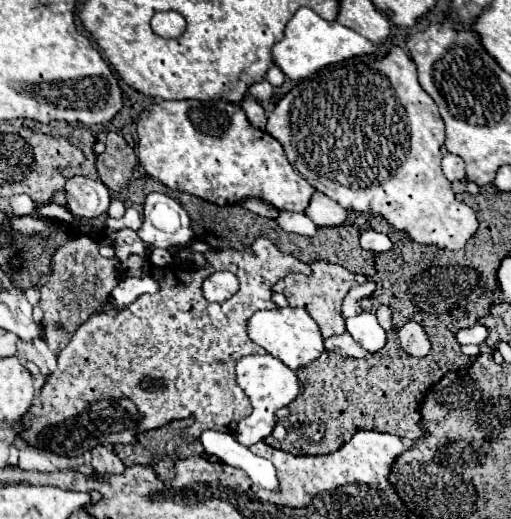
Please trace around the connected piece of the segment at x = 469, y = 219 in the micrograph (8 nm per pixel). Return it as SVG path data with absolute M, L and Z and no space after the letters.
M392 45L390 51L384 57L368 57L364 61L344 61L340 65L332 65L330 69L322 69L316 75L312 75L310 79L300 81L292 91L288 91L278 103L276 109L272 111L272 115L268 117L266 123L266 131L280 141L280 145L286 151L286 157L290 161L290 165L300 171L300 175L318 191L326 193L330 199L334 199L336 203L340 203L346 211L354 211L354 213L378 213L382 215L394 229L404 231L406 235L410 235L412 241L420 243L420 245L436 245L442 249L464 249L466 241L476 233L478 229L478 221L474 211L464 205L462 201L456 199L450 181L444 177L442 169L440 169L440 161L442 161L442 145L444 145L444 121L440 117L440 111L434 103L434 99L420 87L418 83L418 69L416 63L410 59L410 55L398 47Z

